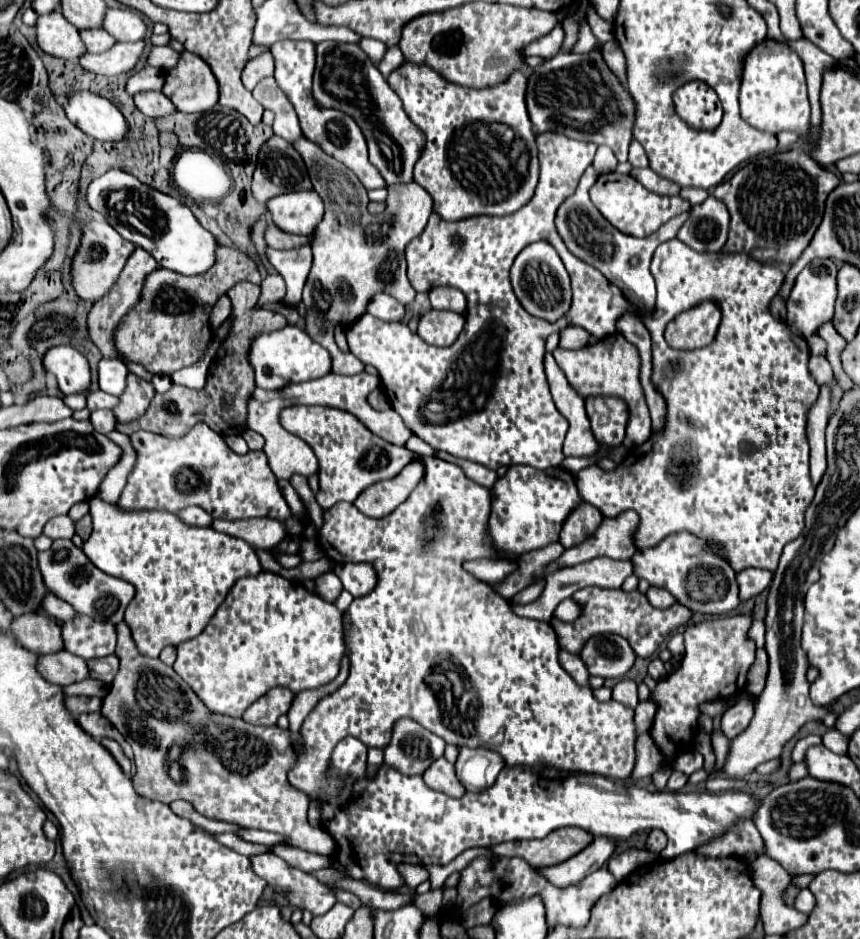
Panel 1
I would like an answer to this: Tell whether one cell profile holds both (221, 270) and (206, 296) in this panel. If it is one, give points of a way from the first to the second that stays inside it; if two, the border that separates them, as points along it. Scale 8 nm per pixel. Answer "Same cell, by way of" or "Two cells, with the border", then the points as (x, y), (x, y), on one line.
Same cell, by way of (214, 283)

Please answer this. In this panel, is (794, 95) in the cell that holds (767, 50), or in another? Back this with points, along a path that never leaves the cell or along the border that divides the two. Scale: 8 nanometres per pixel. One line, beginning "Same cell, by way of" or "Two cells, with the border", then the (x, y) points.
Same cell, by way of (766, 79)

